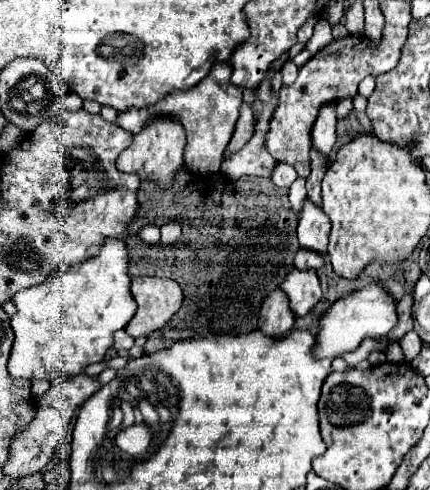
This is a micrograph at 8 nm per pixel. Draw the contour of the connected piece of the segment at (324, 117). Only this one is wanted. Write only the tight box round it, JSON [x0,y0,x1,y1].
[311,103,335,159]

